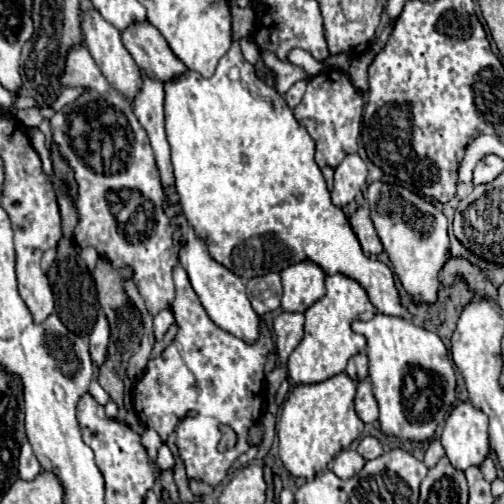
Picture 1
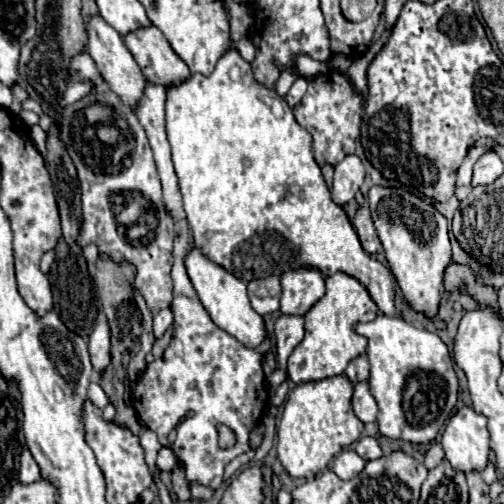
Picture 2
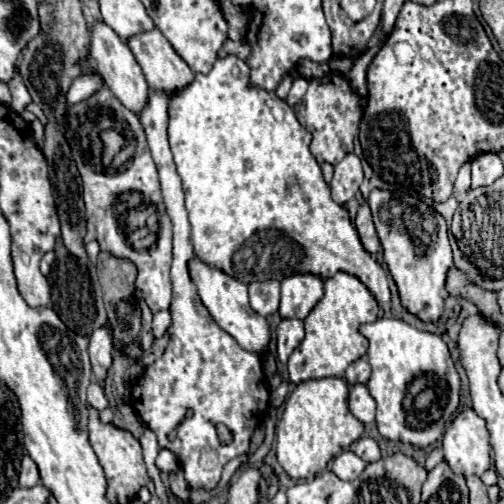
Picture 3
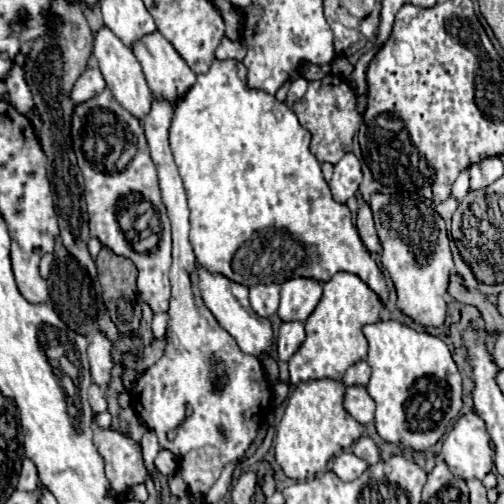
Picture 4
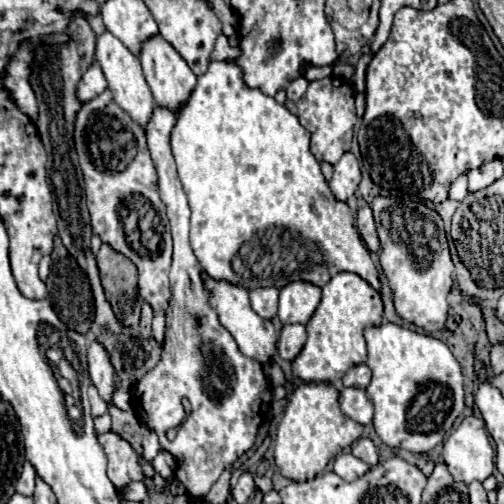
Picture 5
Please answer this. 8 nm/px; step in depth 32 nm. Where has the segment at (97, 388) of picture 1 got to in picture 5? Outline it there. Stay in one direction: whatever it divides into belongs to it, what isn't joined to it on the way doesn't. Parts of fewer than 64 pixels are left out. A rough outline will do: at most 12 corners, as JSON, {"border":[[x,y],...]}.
{"border":[[94,386],[88,388],[92,418],[108,412],[106,402]]}

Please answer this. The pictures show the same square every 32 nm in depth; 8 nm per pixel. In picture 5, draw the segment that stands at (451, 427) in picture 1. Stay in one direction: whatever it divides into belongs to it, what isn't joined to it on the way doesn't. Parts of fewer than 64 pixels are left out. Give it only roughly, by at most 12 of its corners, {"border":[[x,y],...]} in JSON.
{"border":[[466,416],[448,436],[442,458],[456,482],[492,476],[490,434]]}

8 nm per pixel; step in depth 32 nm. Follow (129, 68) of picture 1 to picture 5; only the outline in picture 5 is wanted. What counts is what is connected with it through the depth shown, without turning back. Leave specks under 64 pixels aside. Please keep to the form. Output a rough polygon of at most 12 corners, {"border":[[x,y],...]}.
{"border":[[110,32],[96,60],[114,102],[144,128],[154,98],[140,60]]}

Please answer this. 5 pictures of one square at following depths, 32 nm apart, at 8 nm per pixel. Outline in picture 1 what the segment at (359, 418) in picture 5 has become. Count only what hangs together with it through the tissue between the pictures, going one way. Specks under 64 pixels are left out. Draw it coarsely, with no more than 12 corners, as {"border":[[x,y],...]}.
{"border":[[370,380],[356,386],[354,408],[362,422],[378,420]]}

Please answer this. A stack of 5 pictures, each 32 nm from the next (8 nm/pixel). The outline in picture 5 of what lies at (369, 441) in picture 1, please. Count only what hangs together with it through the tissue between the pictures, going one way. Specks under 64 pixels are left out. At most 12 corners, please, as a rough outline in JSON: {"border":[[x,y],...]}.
{"border":[[370,438],[352,444],[352,454],[368,466],[378,464],[378,450]]}

